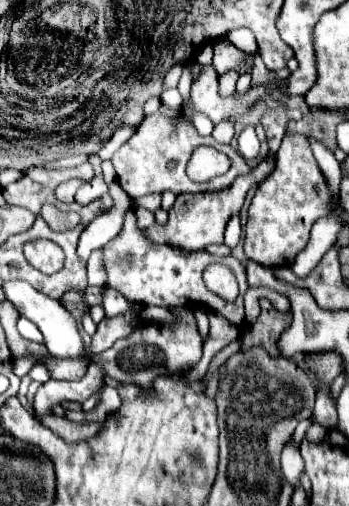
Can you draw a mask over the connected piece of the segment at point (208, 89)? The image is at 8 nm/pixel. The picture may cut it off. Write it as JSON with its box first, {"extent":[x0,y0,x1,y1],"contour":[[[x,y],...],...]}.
{"extent":[191,66,275,124],"contour":[[[203,66],[201,76],[191,86],[191,104],[195,110],[207,114],[213,124],[225,120],[225,118],[239,118],[247,106],[251,106],[257,98],[263,98],[267,94],[275,94],[273,84],[261,84],[255,88],[249,88],[241,98],[235,94],[231,98],[221,98],[217,92],[219,76],[213,66]]]}

